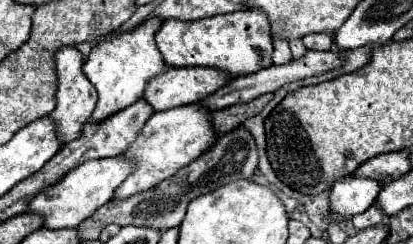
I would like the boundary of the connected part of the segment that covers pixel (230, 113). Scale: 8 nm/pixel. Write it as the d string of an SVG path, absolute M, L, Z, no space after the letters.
M262 94L258 96L256 100L252 102L244 102L244 104L234 104L234 106L228 106L224 110L216 110L212 112L212 128L216 130L216 134L226 134L230 132L232 128L236 126L242 126L248 118L256 116L268 102L270 102L272 94Z

